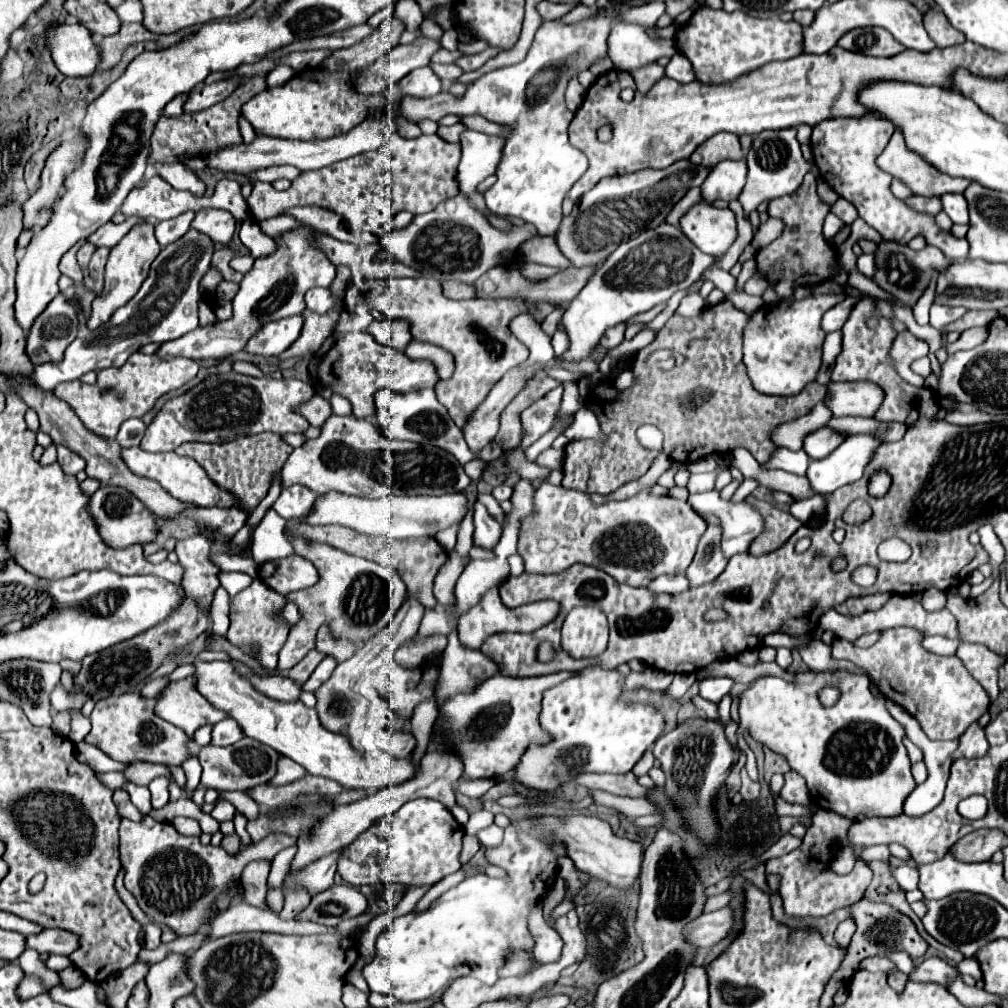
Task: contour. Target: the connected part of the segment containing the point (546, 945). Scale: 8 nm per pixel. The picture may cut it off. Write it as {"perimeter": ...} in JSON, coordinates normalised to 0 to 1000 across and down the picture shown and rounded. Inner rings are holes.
{"perimeter":[[[537,895],[525,907],[525,921],[531,929],[531,950],[539,956],[553,954],[557,950],[559,933],[553,923],[545,921],[537,907]]]}

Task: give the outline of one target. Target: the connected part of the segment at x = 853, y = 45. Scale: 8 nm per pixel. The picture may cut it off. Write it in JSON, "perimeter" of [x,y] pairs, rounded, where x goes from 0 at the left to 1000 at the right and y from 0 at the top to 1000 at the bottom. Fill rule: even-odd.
{"perimeter":[[[848,28],[842,30],[832,46],[844,52],[854,52],[862,56],[888,56],[898,50],[878,28]]]}

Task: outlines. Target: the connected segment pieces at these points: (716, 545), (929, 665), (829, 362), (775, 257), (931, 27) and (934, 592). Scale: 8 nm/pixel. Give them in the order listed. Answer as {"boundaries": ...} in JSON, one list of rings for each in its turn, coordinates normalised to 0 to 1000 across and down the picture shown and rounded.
{"boundaries":[[[[705,520],[693,536],[691,550],[682,563],[686,581],[695,581],[709,575],[721,562],[721,554],[715,548],[715,522]]],[[[884,623],[860,645],[848,643],[844,637],[830,633],[826,637],[826,653],[844,655],[860,665],[878,692],[894,698],[904,710],[914,716],[922,734],[945,734],[981,706],[983,694],[977,683],[965,675],[949,651],[936,653],[920,647],[914,641],[916,631],[906,623]]],[[[832,329],[820,331],[818,341],[816,341],[816,361],[818,363],[826,363],[828,361],[828,353],[832,351],[832,347],[834,347],[834,331]]],[[[803,171],[793,185],[793,188],[785,194],[777,194],[763,200],[761,212],[765,216],[775,216],[779,220],[779,226],[773,236],[769,236],[761,246],[751,250],[751,264],[759,266],[761,272],[773,270],[773,278],[767,280],[767,284],[779,284],[779,294],[787,292],[789,284],[807,284],[822,276],[822,264],[830,256],[828,246],[816,236],[814,224],[818,220],[818,214],[824,210],[824,204],[818,202],[811,192],[811,177]]],[[[922,10],[916,16],[916,20],[918,20],[918,30],[932,48],[957,42],[957,36],[941,24],[941,20],[934,14],[934,10]]],[[[922,583],[918,589],[916,589],[916,603],[920,605],[920,607],[924,607],[924,605],[932,605],[932,603],[936,603],[938,601],[938,595],[939,595],[939,589],[938,587],[934,587],[934,585],[930,585],[930,583]]]]}

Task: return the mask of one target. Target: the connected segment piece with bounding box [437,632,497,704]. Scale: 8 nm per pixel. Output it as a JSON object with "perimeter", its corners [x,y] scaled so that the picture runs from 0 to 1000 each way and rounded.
{"perimeter":[[[453,627],[445,629],[445,639],[439,647],[438,661],[438,679],[434,685],[434,698],[438,698],[443,690],[465,687],[479,673],[485,673],[493,667],[493,661],[481,653],[477,647],[469,647],[455,639]]]}

